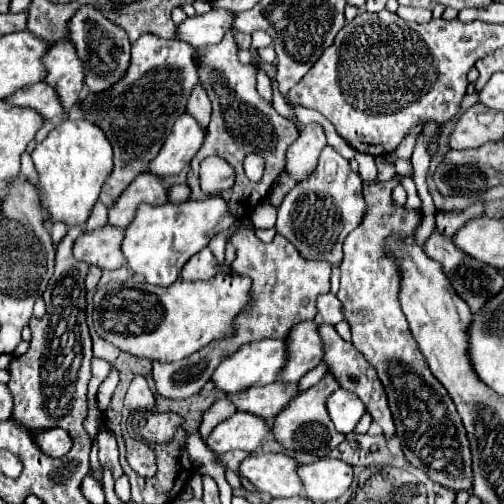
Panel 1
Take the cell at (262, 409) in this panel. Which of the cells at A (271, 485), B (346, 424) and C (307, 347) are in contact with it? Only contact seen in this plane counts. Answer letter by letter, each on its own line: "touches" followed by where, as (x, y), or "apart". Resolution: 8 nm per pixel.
A: apart
B: apart
C: touches (287, 382)

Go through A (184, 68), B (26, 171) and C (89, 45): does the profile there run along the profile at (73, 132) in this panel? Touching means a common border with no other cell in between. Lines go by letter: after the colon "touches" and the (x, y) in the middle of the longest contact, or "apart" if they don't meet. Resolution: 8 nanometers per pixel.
A: touches (111, 147)
B: touches (36, 171)
C: apart

